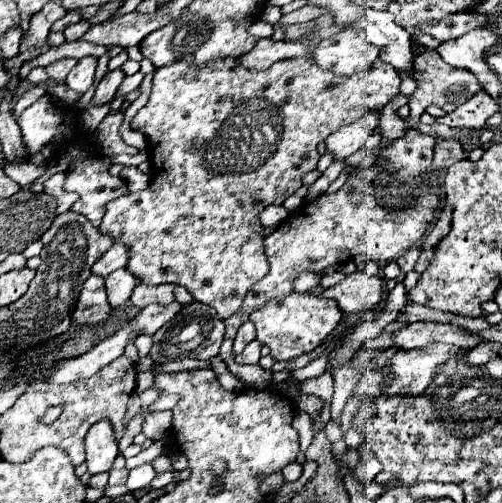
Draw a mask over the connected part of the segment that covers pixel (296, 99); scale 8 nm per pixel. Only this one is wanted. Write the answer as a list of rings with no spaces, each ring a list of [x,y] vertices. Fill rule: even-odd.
[[[224,57],[224,61],[208,61],[208,65],[190,65],[188,61],[176,61],[172,65],[160,67],[154,73],[154,81],[152,81],[152,93],[148,103],[134,115],[130,127],[134,131],[144,133],[144,137],[148,137],[148,157],[150,157],[150,185],[148,189],[136,191],[136,193],[126,193],[124,197],[112,199],[106,205],[106,215],[102,219],[100,231],[102,233],[110,233],[114,237],[114,241],[120,241],[124,245],[130,247],[130,261],[128,261],[128,271],[134,277],[140,277],[144,283],[148,285],[160,285],[160,283],[176,283],[188,289],[188,293],[192,293],[192,297],[200,303],[206,303],[210,307],[214,307],[218,311],[220,319],[226,319],[228,315],[236,313],[246,297],[246,293],[250,291],[250,287],[254,283],[258,283],[266,273],[268,273],[268,261],[264,255],[264,247],[262,247],[262,225],[258,221],[258,215],[264,207],[268,205],[282,205],[282,201],[286,197],[290,197],[300,185],[302,185],[302,175],[306,171],[316,169],[318,163],[318,151],[316,145],[320,141],[324,141],[328,135],[336,133],[336,129],[350,125],[352,121],[364,117],[364,113],[368,111],[382,111],[386,103],[390,103],[398,93],[400,93],[400,83],[402,77],[396,69],[392,69],[392,65],[384,63],[384,61],[376,61],[376,65],[372,69],[366,69],[362,73],[354,73],[350,77],[340,77],[336,73],[328,73],[322,71],[318,65],[310,63],[306,57],[300,59],[286,59],[286,61],[278,61],[274,63],[270,69],[264,71],[250,71],[244,69],[238,59],[228,59]]]

